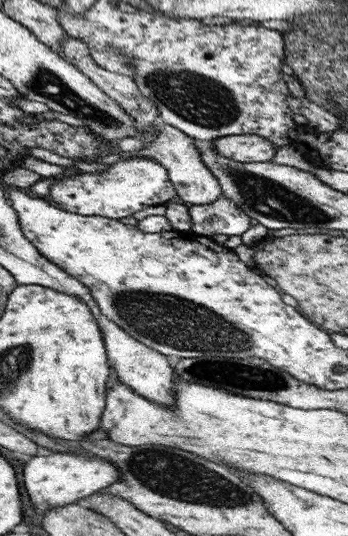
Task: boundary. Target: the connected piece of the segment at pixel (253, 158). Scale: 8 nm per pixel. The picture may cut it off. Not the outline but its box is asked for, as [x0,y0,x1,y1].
[210,134,277,163]

